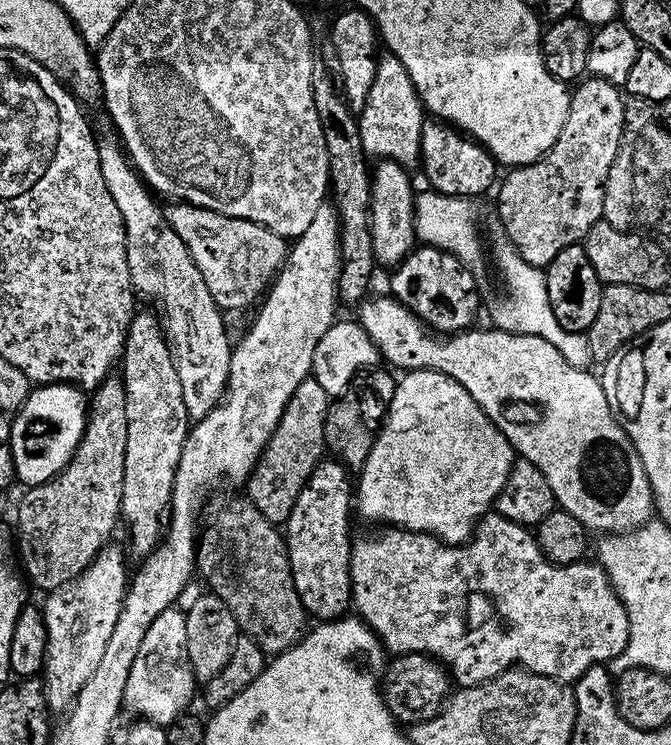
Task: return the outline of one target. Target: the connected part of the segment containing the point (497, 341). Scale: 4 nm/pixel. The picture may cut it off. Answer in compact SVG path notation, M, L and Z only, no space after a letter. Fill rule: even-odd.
M391 295L372 299L365 299L359 305L358 322L380 351L383 363L399 370L429 368L454 378L454 382L468 391L470 398L478 402L494 426L498 426L498 430L510 441L513 453L534 462L534 466L546 474L546 482L550 482L557 505L574 514L574 518L578 518L585 528L593 533L619 534L631 532L653 519L652 491L642 458L638 458L638 450L634 450L630 438L610 410L603 383L597 377L595 380L591 371L570 366L570 362L566 362L566 358L562 358L562 354L558 354L546 338L523 336L520 332L501 332L495 326L489 327L489 332L483 332L476 326L452 335L433 334L425 329L424 323L409 308Z

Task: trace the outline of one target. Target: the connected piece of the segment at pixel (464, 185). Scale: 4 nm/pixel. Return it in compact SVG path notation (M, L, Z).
M435 118L425 119L422 126L418 168L424 171L431 191L463 200L472 200L483 192L491 193L498 180L496 159L477 140L454 125Z

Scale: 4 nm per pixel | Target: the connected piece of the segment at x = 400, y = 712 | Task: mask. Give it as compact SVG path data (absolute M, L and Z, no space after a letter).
M402 652L385 663L379 677L380 695L393 720L404 726L421 724L438 715L454 688L447 668L425 652Z

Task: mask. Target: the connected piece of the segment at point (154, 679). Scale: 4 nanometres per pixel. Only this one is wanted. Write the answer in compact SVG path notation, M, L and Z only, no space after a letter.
M171 606L162 611L146 631L138 656L130 666L123 707L132 711L133 717L167 726L187 709L184 707L191 702L196 687L198 681L192 673L186 650L186 618L180 609Z

